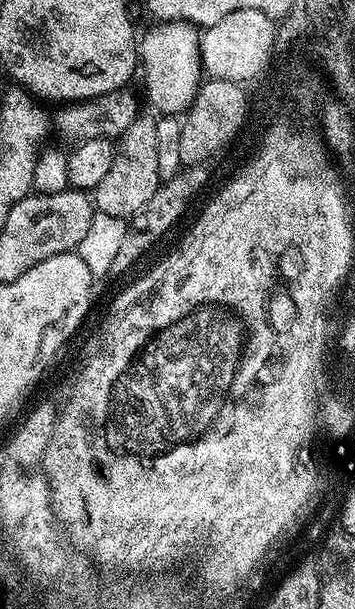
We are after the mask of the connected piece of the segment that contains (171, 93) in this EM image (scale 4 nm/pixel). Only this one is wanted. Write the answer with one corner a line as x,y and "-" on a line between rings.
161,22
138,45
138,57
149,101
164,115
183,114
202,83
203,65
197,30
185,22

